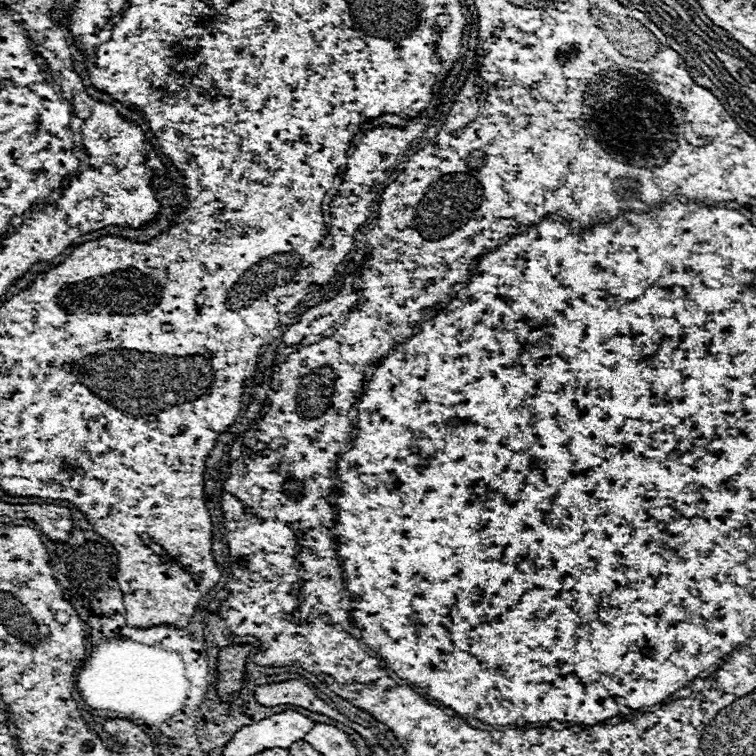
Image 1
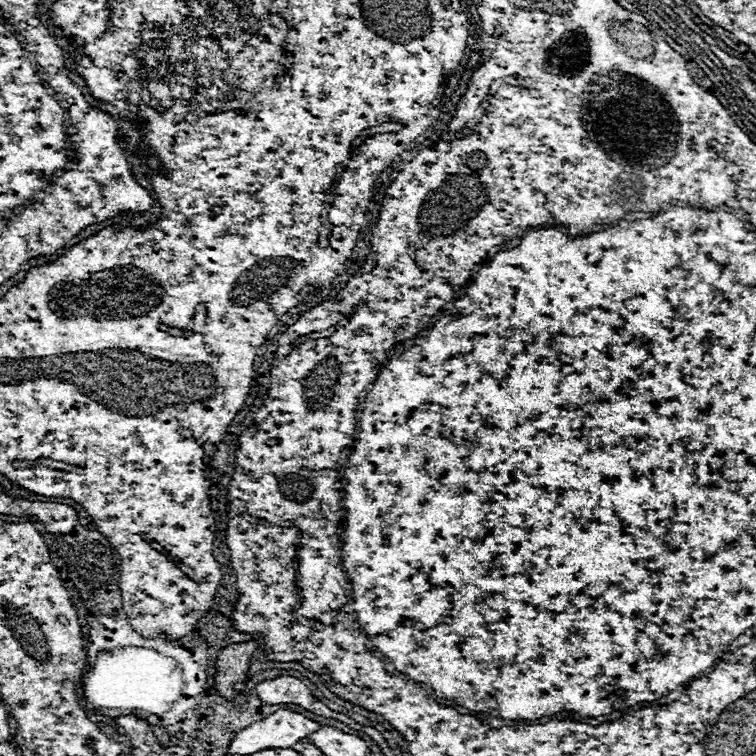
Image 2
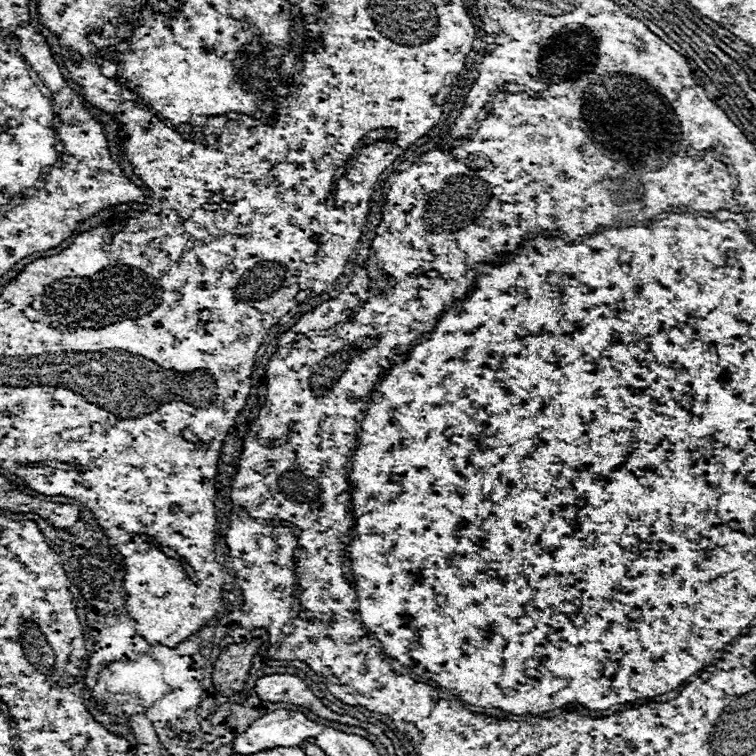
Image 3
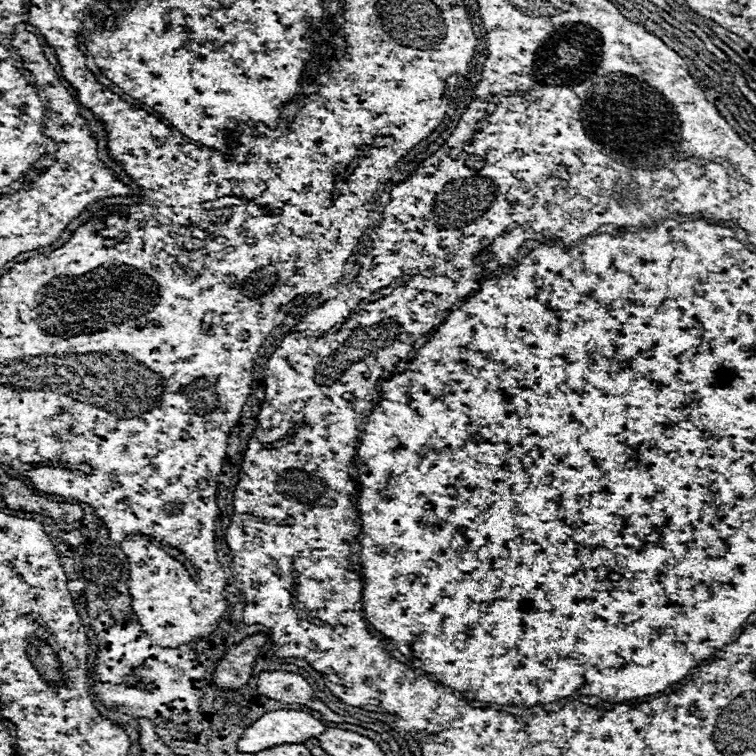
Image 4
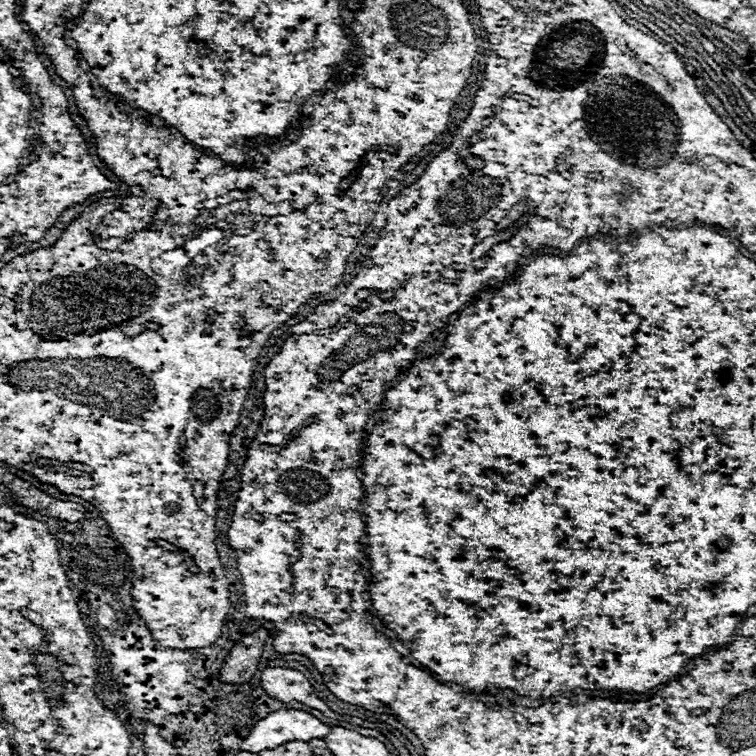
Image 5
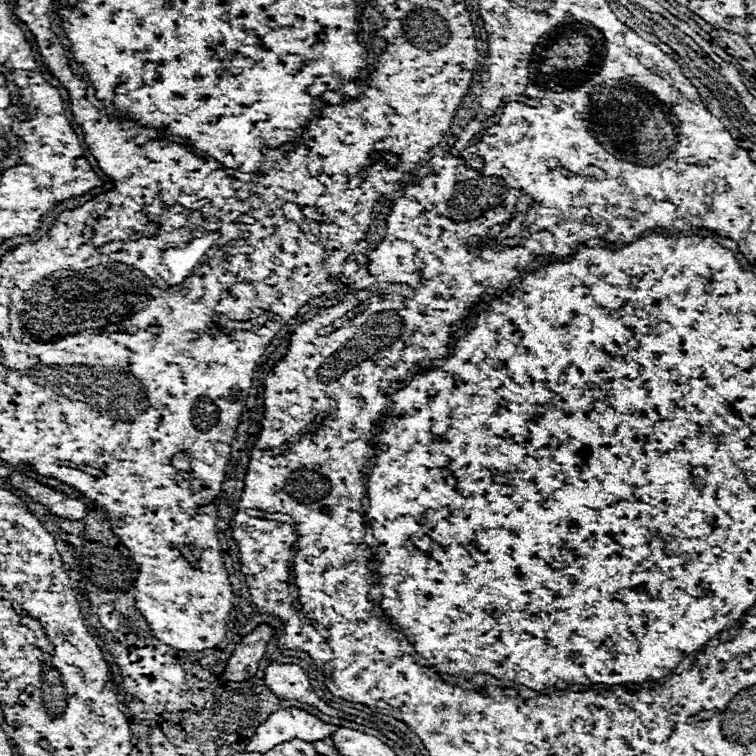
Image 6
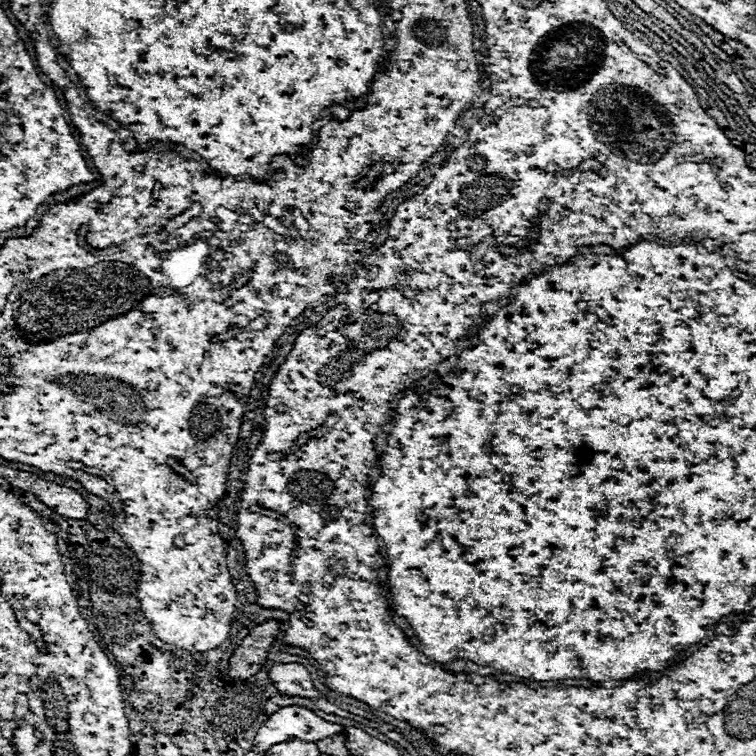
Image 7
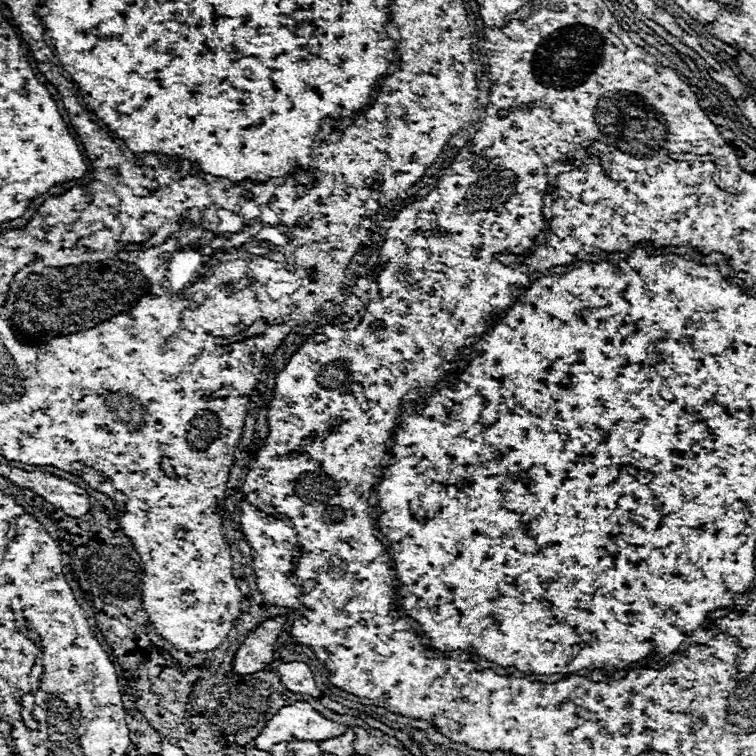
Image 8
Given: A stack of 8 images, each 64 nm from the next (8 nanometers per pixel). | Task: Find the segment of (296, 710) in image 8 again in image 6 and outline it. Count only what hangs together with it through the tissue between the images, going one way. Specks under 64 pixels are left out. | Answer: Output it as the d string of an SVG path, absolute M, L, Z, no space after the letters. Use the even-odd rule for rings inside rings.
M284 708L268 716L266 722L262 722L256 728L256 734L248 742L248 752L268 752L272 746L290 742L294 738L304 742L316 742L324 740L326 736L332 736L338 726L326 724L314 714L300 710L300 708Z

